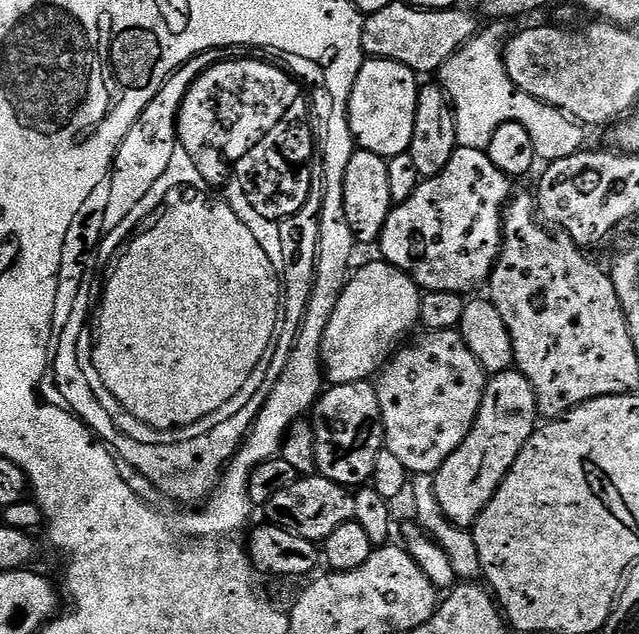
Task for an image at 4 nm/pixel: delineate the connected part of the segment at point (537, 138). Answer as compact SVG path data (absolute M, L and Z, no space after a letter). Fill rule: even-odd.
M489 24L486 30L485 27L478 29L467 44L460 46L441 65L439 85L448 94L453 107L457 145L488 151L495 128L514 122L527 128L527 136L531 136L531 144L535 144L535 152L542 163L558 162L578 153L584 147L581 145L585 142L586 127L554 106L535 100L507 76L503 53L507 33L501 26L504 25Z

